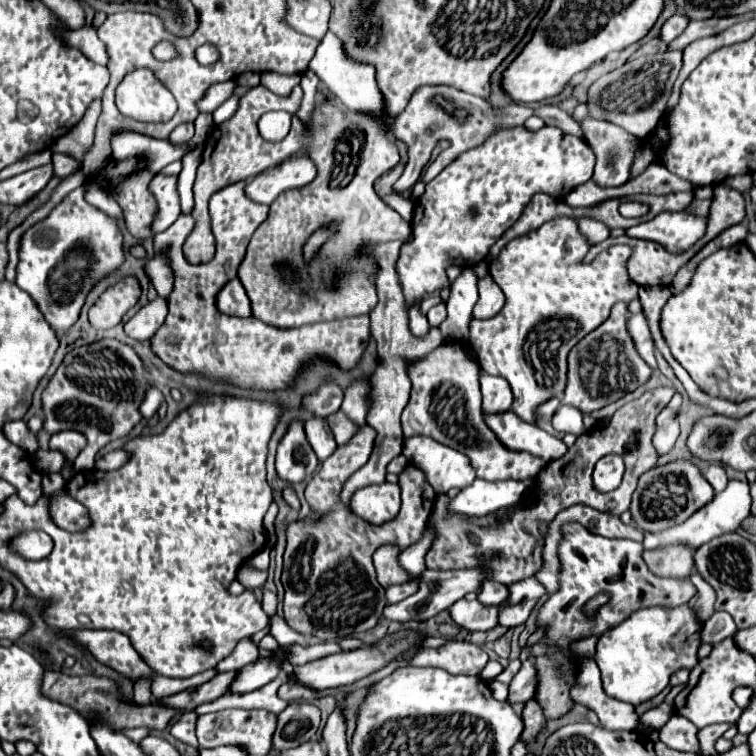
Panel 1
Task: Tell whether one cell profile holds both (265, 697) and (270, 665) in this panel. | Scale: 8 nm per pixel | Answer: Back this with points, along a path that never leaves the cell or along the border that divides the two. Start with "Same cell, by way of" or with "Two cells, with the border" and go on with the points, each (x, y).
Two cells, with the border (229, 693), (245, 694), (246, 692), (253, 692), (281, 675)

